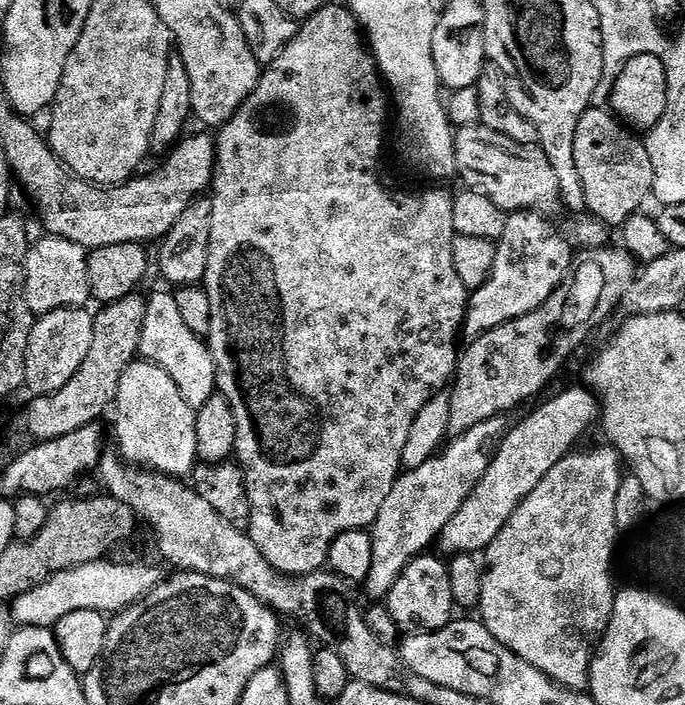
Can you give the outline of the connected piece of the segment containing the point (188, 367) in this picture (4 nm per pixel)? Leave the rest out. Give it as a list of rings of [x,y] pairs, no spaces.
[[[171,291],[156,292],[153,296],[149,295],[147,302],[146,318],[142,324],[139,355],[148,363],[156,364],[162,370],[166,370],[166,374],[170,374],[170,378],[174,380],[174,386],[178,386],[182,398],[186,398],[186,402],[192,409],[206,406],[206,402],[210,402],[210,398],[217,395],[218,389],[216,387],[214,358],[212,357],[212,351],[208,349],[205,337],[194,334],[194,330],[190,330],[190,326],[186,326],[186,318],[182,318],[182,313],[178,310],[176,297]]]

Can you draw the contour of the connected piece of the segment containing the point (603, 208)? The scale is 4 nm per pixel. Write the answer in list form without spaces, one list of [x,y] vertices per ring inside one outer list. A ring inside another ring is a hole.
[[[593,106],[582,114],[578,130],[574,134],[574,162],[578,162],[578,174],[586,185],[591,215],[609,226],[615,225],[614,223],[616,226],[623,226],[626,218],[645,207],[644,199],[652,196],[654,166],[650,162],[647,143],[639,135],[629,131],[611,111],[603,107]]]

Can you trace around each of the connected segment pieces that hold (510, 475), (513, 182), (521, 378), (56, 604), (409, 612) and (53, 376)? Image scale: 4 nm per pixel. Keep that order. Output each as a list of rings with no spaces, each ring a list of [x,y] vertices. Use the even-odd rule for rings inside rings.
[[[579,387],[568,388],[550,397],[525,420],[507,429],[483,478],[454,514],[454,518],[441,530],[438,539],[441,553],[449,552],[448,556],[453,558],[460,553],[480,554],[487,550],[490,542],[498,538],[502,526],[510,522],[510,514],[518,510],[520,503],[536,489],[538,482],[542,482],[542,478],[554,470],[558,461],[579,445],[576,443],[583,438],[584,431],[598,420],[597,397],[587,387]]]
[[[478,123],[474,126],[455,129],[456,167],[458,180],[470,192],[482,194],[482,198],[490,198],[494,206],[498,206],[509,214],[513,212],[530,212],[548,214],[561,207],[558,174],[554,174],[554,166],[550,166],[550,158],[534,144],[510,142],[510,138],[502,138],[502,134],[494,134],[494,130]]]
[[[605,246],[584,250],[575,257],[574,263],[568,269],[566,278],[546,298],[546,302],[538,310],[526,314],[522,318],[514,318],[502,326],[489,332],[483,332],[476,340],[471,341],[468,349],[458,356],[456,375],[450,385],[450,426],[449,433],[453,437],[462,436],[474,426],[486,422],[487,419],[503,417],[506,412],[512,412],[519,404],[538,395],[556,375],[564,368],[564,363],[583,346],[588,335],[599,324],[604,324],[612,316],[612,311],[623,305],[626,290],[636,281],[638,261],[623,247]]]
[[[111,559],[96,560],[92,564],[83,564],[70,570],[62,570],[54,574],[48,581],[34,586],[21,596],[11,601],[11,619],[17,625],[29,628],[55,629],[59,620],[66,618],[66,614],[74,614],[74,610],[94,610],[105,614],[119,614],[132,604],[137,604],[144,596],[149,596],[161,582],[162,573],[152,564],[111,564]]]
[[[425,554],[414,557],[402,570],[398,582],[394,582],[390,594],[386,597],[388,612],[405,633],[436,632],[454,619],[448,564],[444,560],[440,561],[439,555],[436,556]]]
[[[87,307],[82,308],[59,308],[50,314],[39,317],[32,325],[30,342],[26,346],[26,374],[24,383],[27,391],[32,391],[31,395],[36,398],[47,398],[53,396],[86,362],[86,354],[90,354],[90,345],[94,343],[94,316]]]

